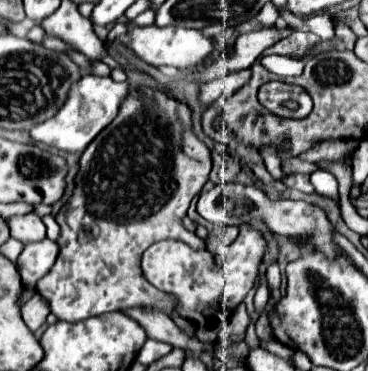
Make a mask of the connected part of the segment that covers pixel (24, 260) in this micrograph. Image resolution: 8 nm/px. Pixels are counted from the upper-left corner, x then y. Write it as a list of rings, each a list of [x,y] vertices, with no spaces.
[[[48,238],[40,242],[24,244],[24,250],[16,262],[20,276],[22,276],[22,284],[34,290],[38,278],[42,278],[54,266],[56,256],[58,256],[58,244]]]

